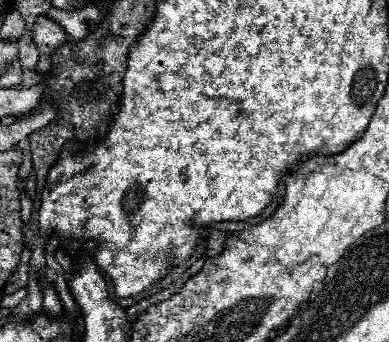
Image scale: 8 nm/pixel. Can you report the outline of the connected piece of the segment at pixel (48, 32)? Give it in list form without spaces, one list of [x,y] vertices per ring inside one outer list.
[[[40,16],[34,24],[34,40],[40,50],[40,70],[48,70],[50,68],[50,54],[56,50],[56,46],[66,42],[66,32],[50,18]]]

